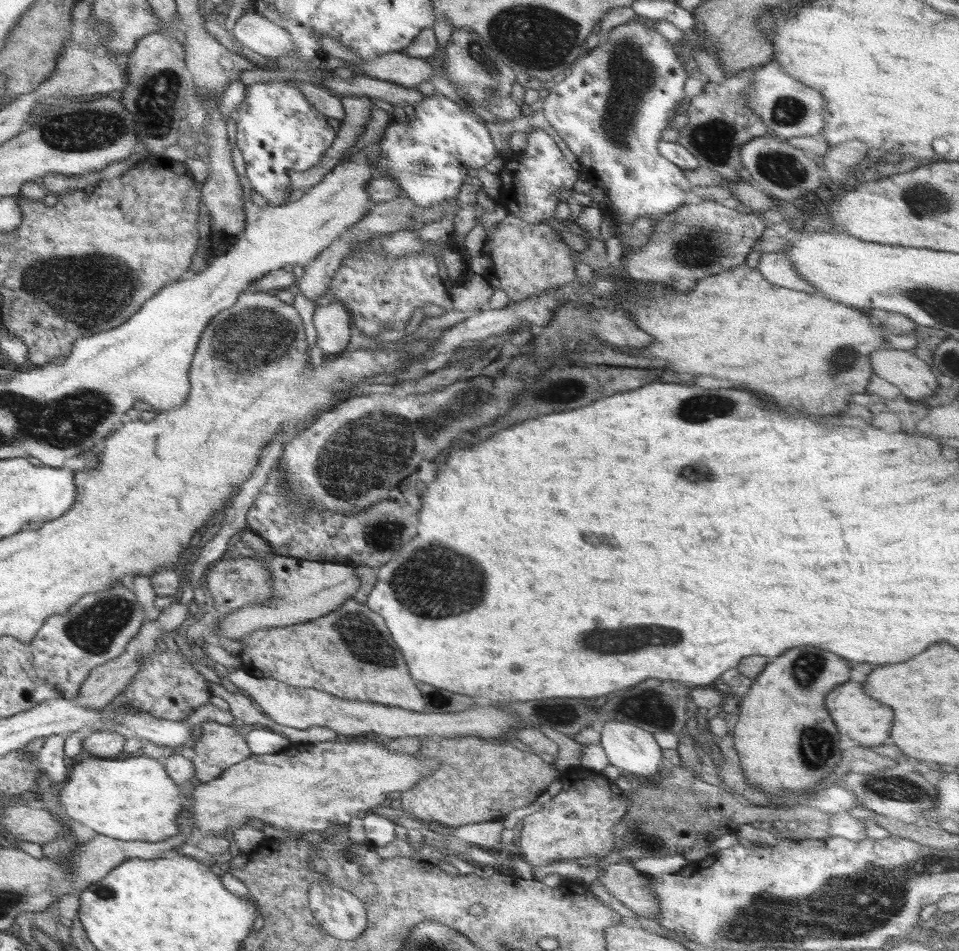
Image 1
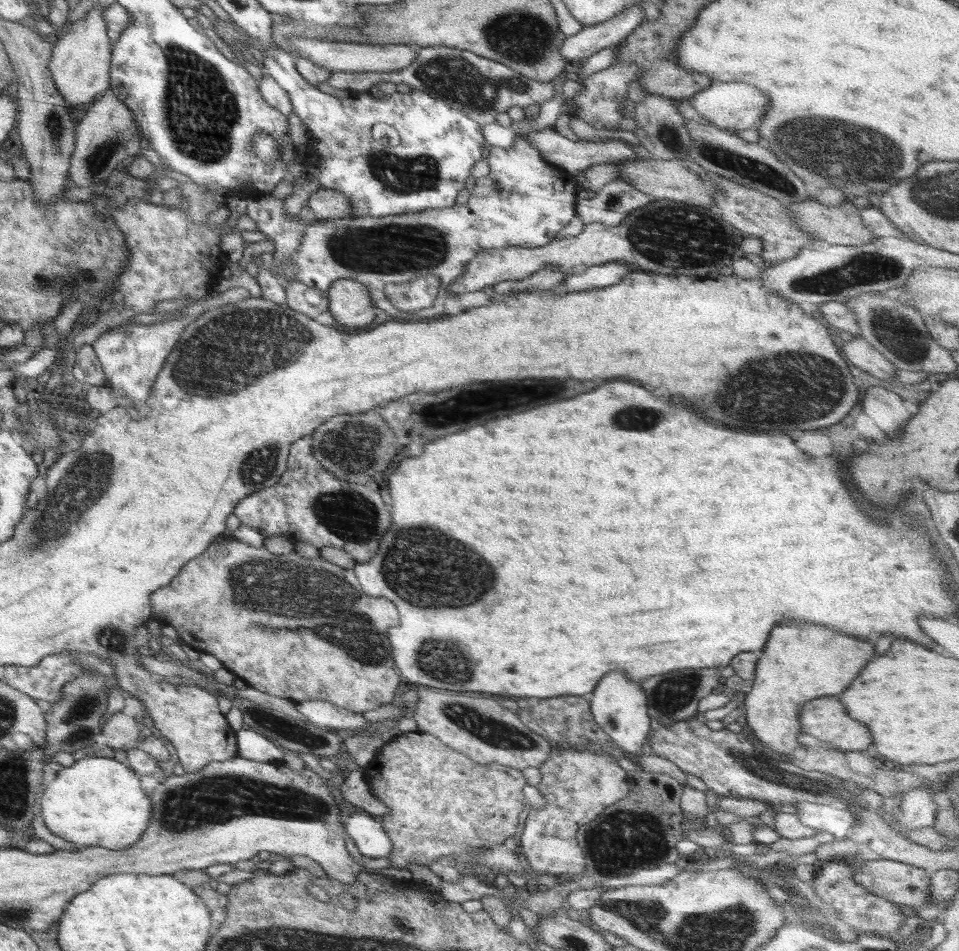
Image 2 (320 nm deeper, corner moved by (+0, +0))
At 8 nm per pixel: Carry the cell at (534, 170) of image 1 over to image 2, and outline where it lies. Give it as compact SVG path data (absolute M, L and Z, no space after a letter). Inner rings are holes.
M522 133L510 148L487 146L485 157L490 165L490 172L483 176L484 178L476 178L476 186L471 190L468 202L464 205L455 204L451 208L426 209L378 217L327 218L309 224L305 228L296 253L296 281L310 288L324 291L328 291L329 286L340 279L360 281L365 289L368 289L374 306L396 316L396 320L433 320L435 316L444 313L444 302L448 298L447 286L464 274L465 264L480 251L505 246L544 246L552 242L557 232L560 232L577 213L575 205L581 193L576 181L568 172L542 158L540 152L525 140L526 135L527 133ZM431 274L438 277L440 288L432 306L428 308L413 311L400 310L387 299L383 291L387 284L424 278Z

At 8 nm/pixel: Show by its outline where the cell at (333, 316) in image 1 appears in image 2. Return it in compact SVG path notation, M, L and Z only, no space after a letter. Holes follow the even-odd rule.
M334 281L328 292L328 311L340 324L348 328L362 328L374 320L374 303L360 281Z

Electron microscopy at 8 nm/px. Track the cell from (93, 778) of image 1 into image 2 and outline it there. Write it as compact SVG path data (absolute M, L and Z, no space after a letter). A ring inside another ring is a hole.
M95 755L80 759L56 774L43 790L41 811L46 828L56 836L61 836L79 847L102 846L116 851L136 843L152 820L152 804L140 788L139 776L129 766L124 766L113 758Z

